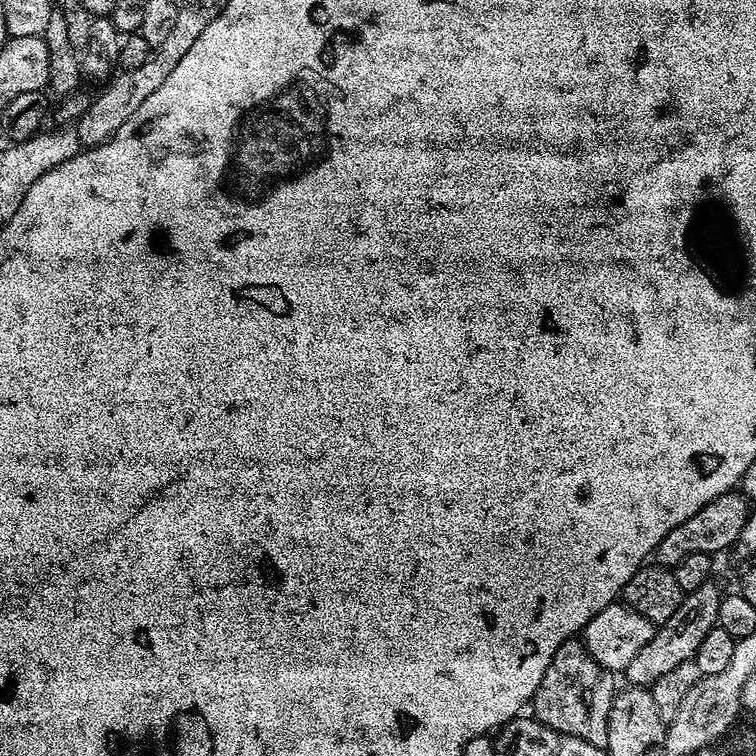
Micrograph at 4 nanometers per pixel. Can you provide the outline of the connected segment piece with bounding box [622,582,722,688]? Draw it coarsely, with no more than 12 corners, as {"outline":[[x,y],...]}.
{"outline":[[715,582],[687,593],[622,672],[648,688],[719,625]]}

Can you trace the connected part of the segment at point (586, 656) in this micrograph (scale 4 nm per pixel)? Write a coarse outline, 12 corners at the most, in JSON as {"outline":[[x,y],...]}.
{"outline":[[579,639],[558,646],[531,715],[607,748],[618,691]]}

